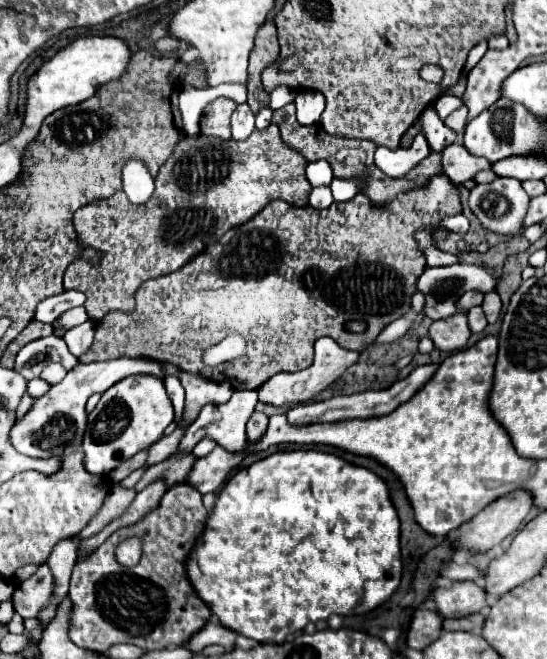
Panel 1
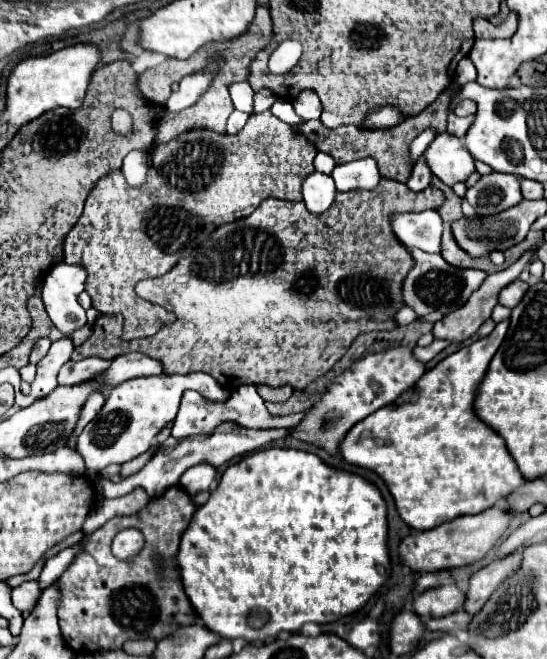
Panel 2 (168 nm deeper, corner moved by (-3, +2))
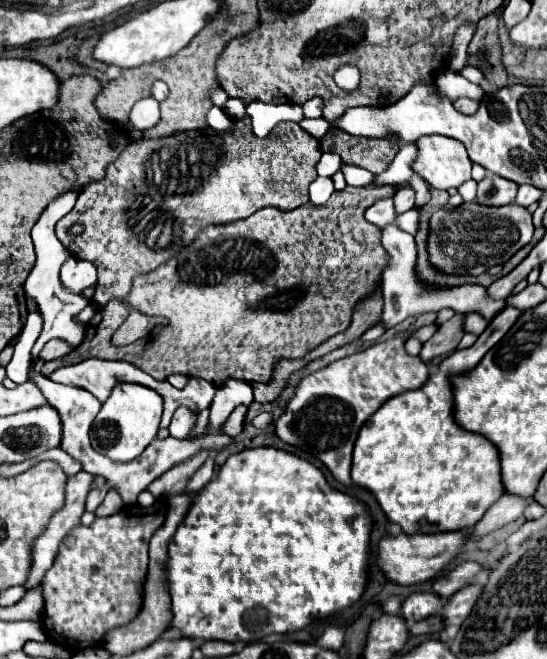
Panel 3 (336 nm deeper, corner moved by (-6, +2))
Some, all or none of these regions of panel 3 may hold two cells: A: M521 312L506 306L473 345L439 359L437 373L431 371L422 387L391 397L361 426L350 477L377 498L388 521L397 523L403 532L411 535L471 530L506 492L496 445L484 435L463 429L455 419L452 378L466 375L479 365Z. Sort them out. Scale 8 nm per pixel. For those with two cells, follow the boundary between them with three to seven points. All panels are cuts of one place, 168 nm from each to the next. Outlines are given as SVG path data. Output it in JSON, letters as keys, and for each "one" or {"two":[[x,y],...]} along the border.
{"A":"one"}

